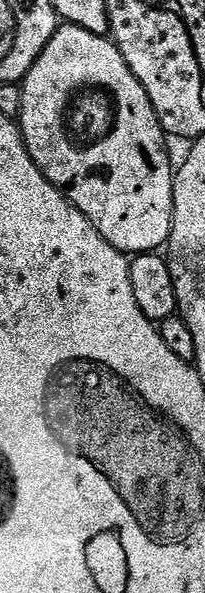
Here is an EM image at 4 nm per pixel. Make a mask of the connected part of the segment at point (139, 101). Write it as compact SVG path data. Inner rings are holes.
M59 25L58 31L54 33L52 40L48 40L44 52L40 52L36 64L32 64L32 68L22 79L20 85L22 88L22 111L16 121L21 129L24 144L28 148L28 154L32 156L36 168L40 168L43 176L56 189L61 190L63 196L74 207L80 212L84 212L84 216L90 221L92 228L96 228L96 232L100 232L100 236L104 236L104 240L108 240L108 244L112 244L112 248L116 248L121 254L137 256L161 251L169 243L170 229L174 219L174 175L176 166L175 163L170 163L170 154L166 151L168 135L160 124L158 113L154 111L152 100L148 100L148 92L144 92L140 80L136 80L136 76L128 68L128 64L122 53L118 51L117 45L109 37L93 34L79 26Z

